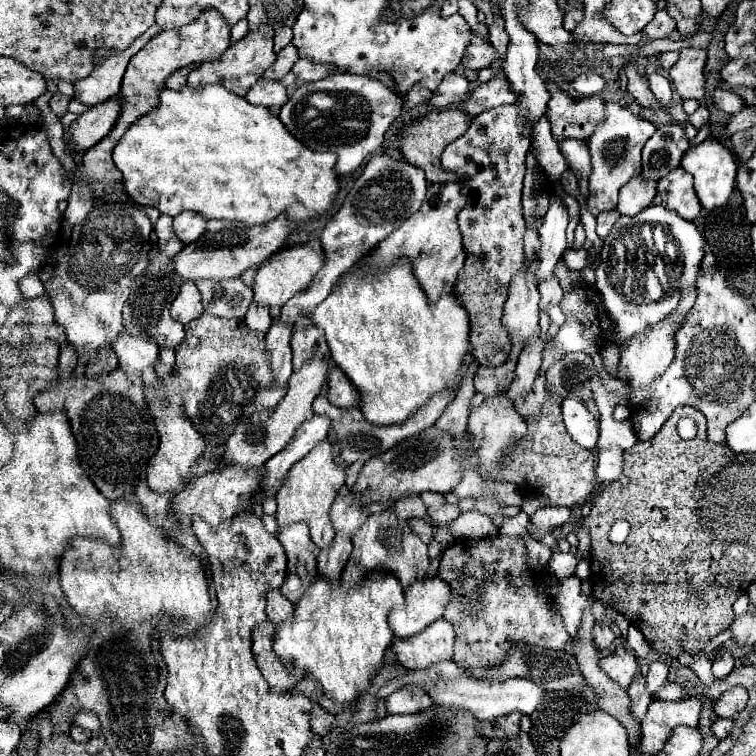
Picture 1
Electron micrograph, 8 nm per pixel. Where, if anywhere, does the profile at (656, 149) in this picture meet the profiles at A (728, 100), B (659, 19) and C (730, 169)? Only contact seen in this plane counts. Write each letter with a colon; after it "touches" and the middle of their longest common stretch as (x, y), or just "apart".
A: apart
B: apart
C: touches (682, 156)

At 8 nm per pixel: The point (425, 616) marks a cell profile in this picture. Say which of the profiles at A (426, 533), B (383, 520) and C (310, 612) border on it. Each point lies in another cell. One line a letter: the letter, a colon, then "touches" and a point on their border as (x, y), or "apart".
A: apart
B: touches (414, 580)
C: touches (395, 606)

